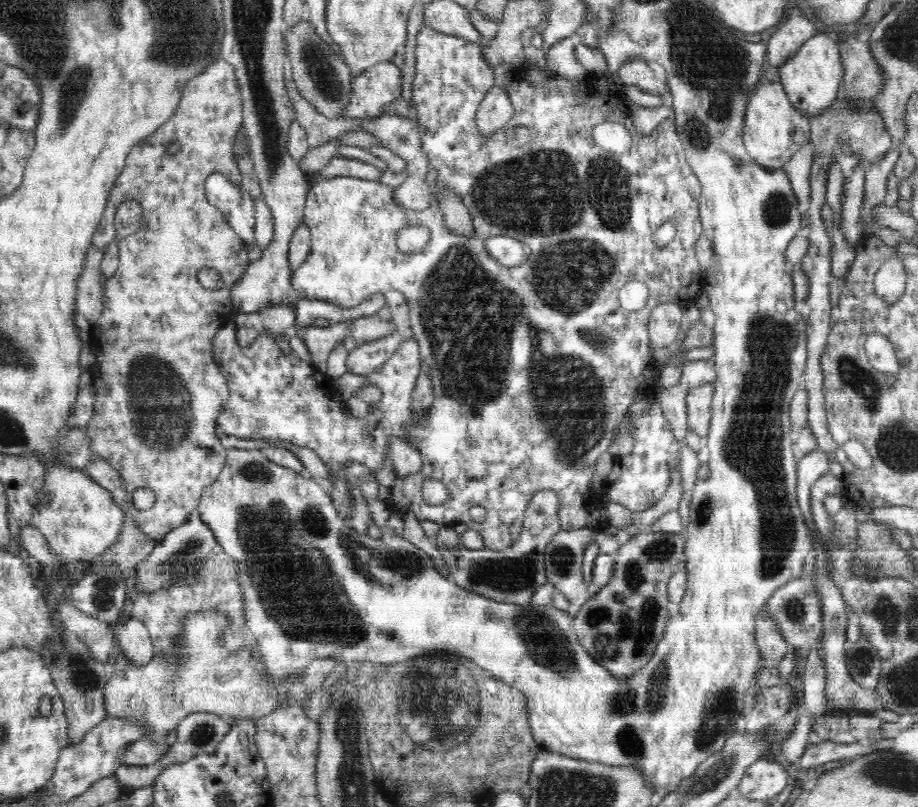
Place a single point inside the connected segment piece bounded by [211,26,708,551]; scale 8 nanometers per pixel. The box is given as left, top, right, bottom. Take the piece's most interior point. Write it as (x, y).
(525, 427)

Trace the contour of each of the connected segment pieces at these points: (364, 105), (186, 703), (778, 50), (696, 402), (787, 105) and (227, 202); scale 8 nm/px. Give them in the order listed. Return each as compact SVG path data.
M380 62L356 74L343 118L366 119L382 114L384 106L401 98L401 86L401 69L392 62Z
M214 609L204 612L190 613L181 622L180 639L175 642L175 647L170 647L161 655L153 657L144 666L132 666L124 658L122 648L118 647L119 655L112 668L112 676L104 686L104 703L109 716L115 716L124 720L137 720L143 724L149 724L153 728L149 732L149 737L153 742L167 748L164 740L176 728L176 724L183 718L194 712L212 712L218 716L230 719L232 722L250 720L252 717L263 717L276 710L280 705L280 700L289 703L304 704L306 700L306 687L304 687L303 676L294 675L284 679L281 683L274 683L266 668L262 667L261 660L252 655L252 651L246 647L237 651L220 645L221 633L230 630L232 621L226 615Z
M792 14L768 40L768 62L779 67L794 54L804 42L816 36L816 28L802 14Z
M712 381L691 389L686 398L689 426L700 436L709 434L714 392L715 381Z
M760 81L750 93L743 126L743 143L749 156L762 167L772 172L782 169L802 146L808 144L810 136L808 115L792 106L784 87L778 82Z
M212 173L206 179L204 192L208 202L223 212L226 222L242 242L256 245L254 235L255 204L252 195L223 174Z

